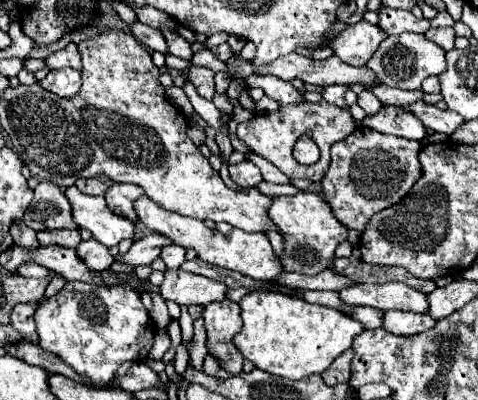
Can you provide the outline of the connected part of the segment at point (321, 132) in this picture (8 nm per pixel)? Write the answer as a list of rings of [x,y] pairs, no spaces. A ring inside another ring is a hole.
[[[321,100],[317,104],[301,102],[295,106],[283,106],[273,114],[257,114],[253,120],[237,124],[237,136],[247,146],[251,146],[251,150],[255,154],[267,158],[271,164],[275,164],[289,178],[307,178],[313,182],[319,182],[329,168],[329,148],[335,142],[347,138],[353,130],[355,130],[355,124],[353,124],[351,112],[343,110],[335,104],[329,104],[325,100]],[[301,134],[307,134],[309,138],[313,138],[313,142],[321,150],[321,158],[313,166],[303,166],[293,158],[293,146]]]

